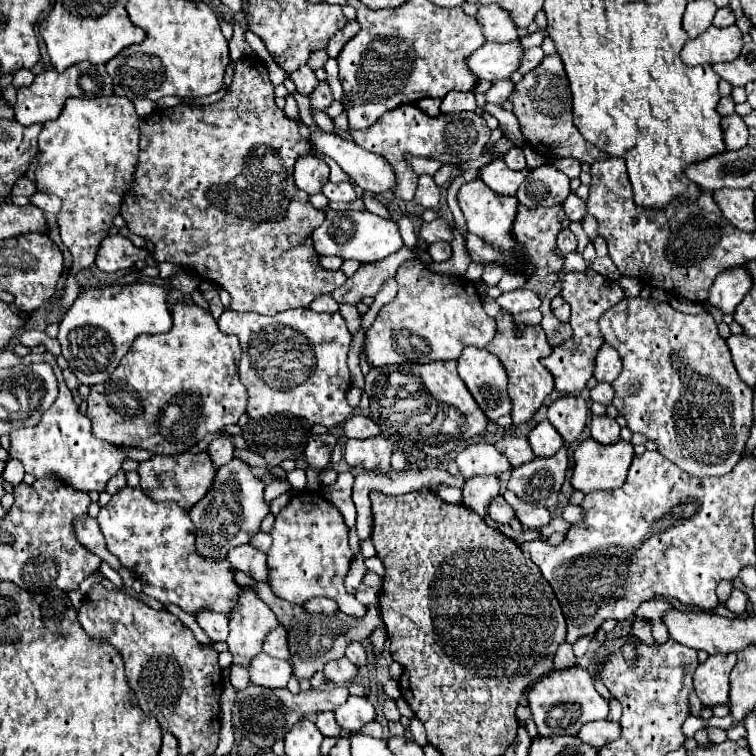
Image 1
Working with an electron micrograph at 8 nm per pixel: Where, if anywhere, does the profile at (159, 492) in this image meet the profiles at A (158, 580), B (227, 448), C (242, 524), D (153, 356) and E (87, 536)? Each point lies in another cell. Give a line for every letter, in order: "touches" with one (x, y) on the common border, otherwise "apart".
A: touches (163, 500)
B: touches (211, 460)
C: touches (206, 492)
D: touches (173, 454)
E: apart

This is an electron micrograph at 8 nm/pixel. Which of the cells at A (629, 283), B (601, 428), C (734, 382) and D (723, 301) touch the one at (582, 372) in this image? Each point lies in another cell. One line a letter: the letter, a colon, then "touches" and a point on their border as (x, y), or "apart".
A: touches (621, 288)
B: apart
C: touches (602, 315)
D: apart

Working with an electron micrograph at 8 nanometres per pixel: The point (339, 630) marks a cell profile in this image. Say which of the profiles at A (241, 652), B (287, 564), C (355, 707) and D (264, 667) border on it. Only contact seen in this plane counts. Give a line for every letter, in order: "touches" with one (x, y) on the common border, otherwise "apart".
A: touches (266, 605)
B: touches (281, 597)
C: apart
D: touches (291, 667)

